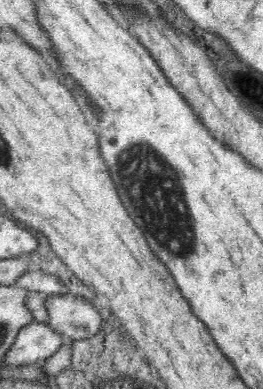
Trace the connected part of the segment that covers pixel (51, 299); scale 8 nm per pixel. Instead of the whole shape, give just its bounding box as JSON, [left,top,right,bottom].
[46,294,102,340]

